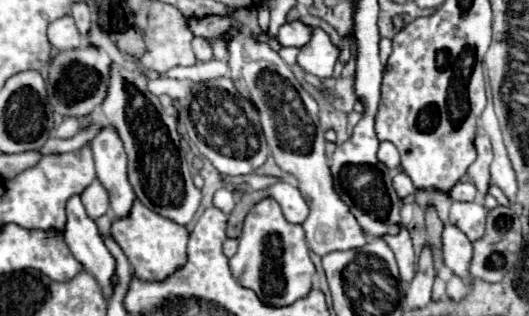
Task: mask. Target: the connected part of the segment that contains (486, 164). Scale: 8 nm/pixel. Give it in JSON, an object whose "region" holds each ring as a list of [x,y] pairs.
{"region":[[[476,136],[476,160],[468,168],[468,176],[472,184],[478,188],[480,196],[488,194],[490,188],[490,162],[492,162],[492,146],[486,136]]]}

